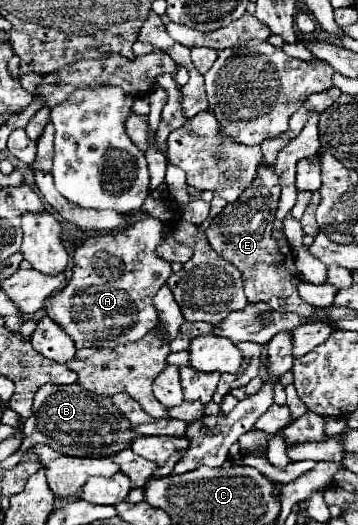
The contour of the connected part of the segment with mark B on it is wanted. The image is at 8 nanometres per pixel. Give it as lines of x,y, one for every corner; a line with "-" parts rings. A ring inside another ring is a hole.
43,385
33,399
33,415
23,425
23,445
21,451
31,449
37,443
45,443
51,449
71,455
71,457
107,457
115,455
127,447
131,447
133,437
151,437
151,435
173,435
181,437
187,431
185,421
177,419
159,419
149,425
131,427
119,411
115,411
115,403
105,395
91,395
83,391
79,385

